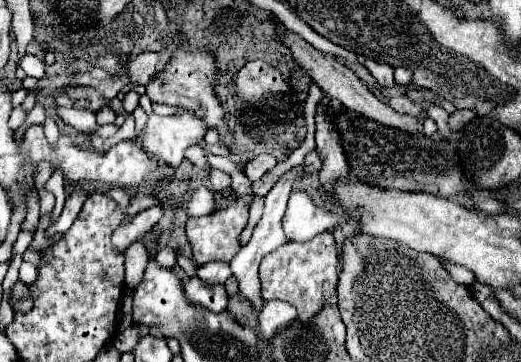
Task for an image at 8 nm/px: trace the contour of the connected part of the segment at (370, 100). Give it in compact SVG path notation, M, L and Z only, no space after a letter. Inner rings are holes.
M287 32L285 40L287 40L287 46L291 48L295 60L299 62L301 68L305 68L305 70L309 72L309 76L313 78L313 82L317 82L325 94L329 94L333 100L341 102L347 110L353 110L353 112L357 112L357 114L361 114L361 116L365 116L365 118L371 118L371 120L375 120L375 122L379 122L379 124L387 124L387 126L397 128L397 130L401 130L401 132L421 132L421 122L419 122L415 116L395 112L387 102L379 100L379 98L353 74L353 70L349 70L345 64L335 62L333 58L321 54L319 50L315 50L311 44L307 44L307 42L305 42L301 36L297 36L295 32Z

